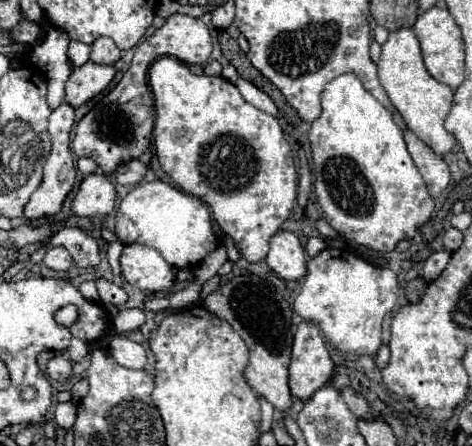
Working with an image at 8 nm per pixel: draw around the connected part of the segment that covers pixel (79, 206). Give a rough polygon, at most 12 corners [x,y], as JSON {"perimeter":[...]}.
{"perimeter":[[98,171],[82,181],[72,211],[104,217],[114,209],[112,183]]}

